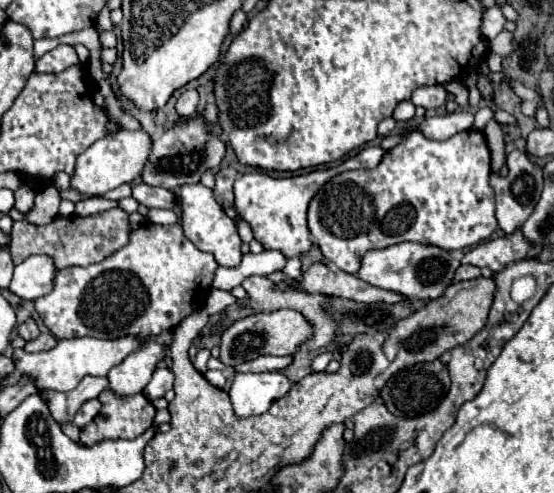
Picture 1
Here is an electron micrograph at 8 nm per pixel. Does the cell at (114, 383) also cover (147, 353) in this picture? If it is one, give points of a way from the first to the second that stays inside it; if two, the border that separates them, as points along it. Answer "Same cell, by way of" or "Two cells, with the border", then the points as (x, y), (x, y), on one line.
Same cell, by way of (124, 377)

